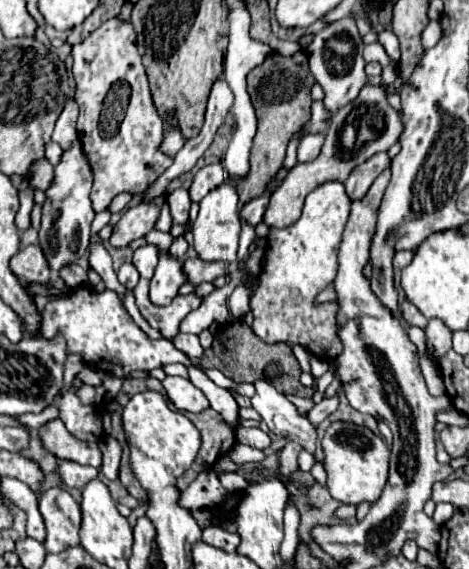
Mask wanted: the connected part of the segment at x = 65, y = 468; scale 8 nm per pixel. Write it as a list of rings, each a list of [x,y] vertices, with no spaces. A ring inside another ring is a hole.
[[[61,460],[57,470],[59,470],[63,484],[67,484],[69,488],[83,488],[91,480],[95,480],[97,474],[99,474],[99,470],[93,468],[93,466],[83,466],[83,464],[69,462],[69,460]]]

